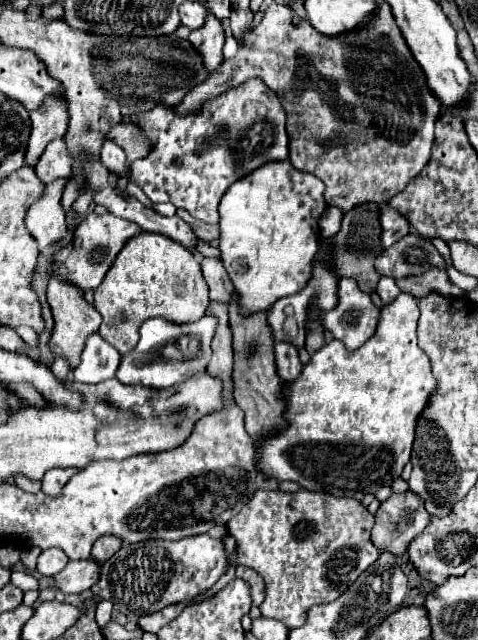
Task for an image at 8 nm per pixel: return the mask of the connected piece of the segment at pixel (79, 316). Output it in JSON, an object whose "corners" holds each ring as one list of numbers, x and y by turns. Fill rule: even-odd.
{"corners":[[54,279,48,283,46,289,46,299,54,317,54,329,50,335,50,351,54,357,62,357,68,361,70,369,76,369,80,363,80,353,84,349,86,337,92,335,94,331,98,331,102,317,98,315,98,311,94,311,94,305,86,303,86,299,82,297,82,291,78,291,76,287,70,287,66,283,62,283,60,279]]}

